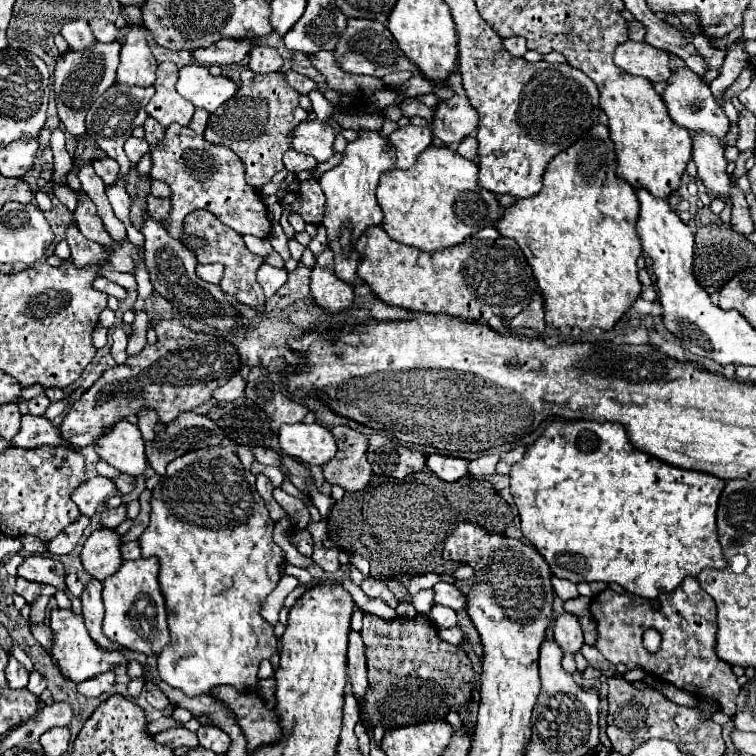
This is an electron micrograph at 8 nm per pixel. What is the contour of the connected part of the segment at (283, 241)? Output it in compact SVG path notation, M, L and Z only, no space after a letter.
M273 224L273 230L271 230L271 234L269 234L269 242L271 242L273 250L279 252L281 258L285 258L285 260L291 258L291 256L287 254L287 240L289 240L289 238L287 238L287 234L283 232L281 224Z

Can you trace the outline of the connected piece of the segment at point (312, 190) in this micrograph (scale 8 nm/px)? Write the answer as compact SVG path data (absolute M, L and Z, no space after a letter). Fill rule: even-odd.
M317 180L301 182L299 198L291 204L291 212L297 212L305 222L319 224L323 220L323 206L325 206L325 198L323 198L323 190L319 188L319 182ZM297 204L299 210L295 208Z

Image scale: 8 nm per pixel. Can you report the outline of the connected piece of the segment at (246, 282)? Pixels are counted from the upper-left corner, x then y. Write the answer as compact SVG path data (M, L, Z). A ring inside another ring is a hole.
M191 212L191 216L187 216L187 220L183 220L183 234L185 234L185 238L195 236L195 238L205 240L205 244L201 248L191 248L191 252L195 254L199 264L219 262L225 266L223 278L219 282L219 286L223 288L225 294L233 296L237 302L247 304L251 308L261 308L265 304L263 288L255 280L255 272L263 264L263 258L257 254L251 254L247 250L239 232L235 232L233 228L227 228L225 224L219 224L219 220L215 220L215 216L211 216L209 212Z

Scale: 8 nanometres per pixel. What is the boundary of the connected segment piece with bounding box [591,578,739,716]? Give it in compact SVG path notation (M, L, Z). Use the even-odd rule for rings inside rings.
M695 578L683 580L677 590L661 594L657 600L617 594L607 588L593 598L591 614L599 630L595 646L611 664L625 664L627 670L643 668L647 674L655 674L697 698L713 698L723 714L735 714L735 698L739 694L737 676L729 664L723 664L715 656L715 600L699 588ZM647 628L655 628L661 634L661 646L655 654L643 646L643 632Z

